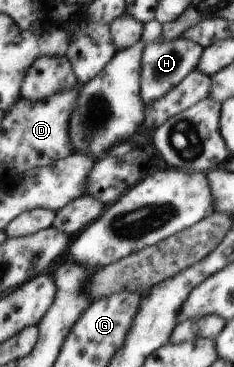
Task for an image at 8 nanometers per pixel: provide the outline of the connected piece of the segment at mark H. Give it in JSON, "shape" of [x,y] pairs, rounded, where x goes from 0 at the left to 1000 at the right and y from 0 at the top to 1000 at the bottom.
{"shape":[[[795,104],[624,120],[603,161],[603,262],[615,281],[697,267],[756,226],[838,191],[868,139],[859,123]]]}

